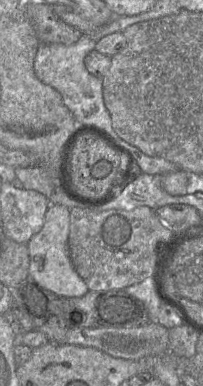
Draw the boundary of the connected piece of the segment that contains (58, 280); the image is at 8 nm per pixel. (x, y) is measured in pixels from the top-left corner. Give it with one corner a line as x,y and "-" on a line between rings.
50,204
45,214
41,230
28,241
29,278
41,287
64,298
82,297
88,291
88,286
73,267
69,252
69,212
63,205

